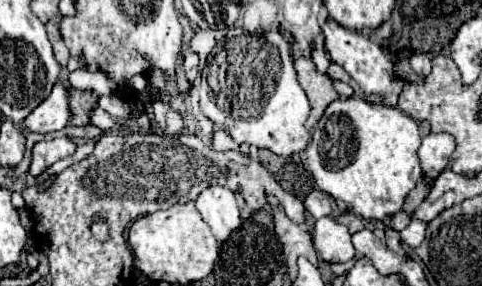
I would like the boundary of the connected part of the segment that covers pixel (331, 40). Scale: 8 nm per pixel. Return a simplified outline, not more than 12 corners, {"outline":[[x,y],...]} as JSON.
{"outline":[[333,19],[321,29],[331,61],[365,93],[397,107],[405,83],[371,37]]}

